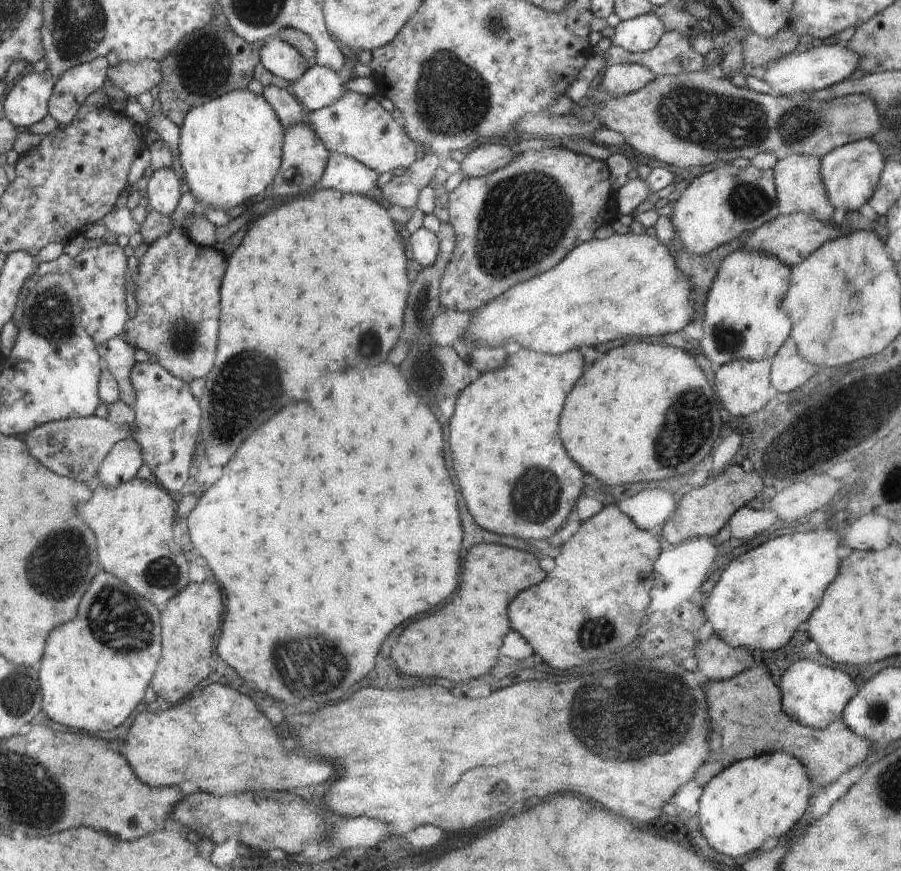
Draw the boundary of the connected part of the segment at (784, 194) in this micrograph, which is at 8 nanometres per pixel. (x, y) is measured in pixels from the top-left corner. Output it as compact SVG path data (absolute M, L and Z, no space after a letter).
M796 154L786 157L778 161L776 166L774 166L773 176L778 200L779 215L790 216L797 213L814 214L814 216L819 220L822 220L822 222L832 221L835 209L834 206L828 202L828 196L826 194L824 184L822 184L822 178L820 176L820 159L804 154Z

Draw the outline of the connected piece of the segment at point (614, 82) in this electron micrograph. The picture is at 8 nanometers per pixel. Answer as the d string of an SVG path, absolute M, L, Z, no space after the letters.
M615 63L601 75L598 91L614 98L632 94L657 78L652 70L636 63Z

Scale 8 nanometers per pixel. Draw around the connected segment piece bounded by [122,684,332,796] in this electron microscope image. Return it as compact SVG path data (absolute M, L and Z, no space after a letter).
M222 684L202 688L200 694L184 699L166 712L162 710L160 718L158 712L148 710L138 714L122 746L122 754L128 754L132 770L150 786L170 788L182 782L196 782L200 791L220 796L258 790L258 778L262 790L294 790L294 786L320 784L332 772L330 766L320 764L316 757L308 756L312 758L310 762L300 756L298 749L286 752L278 736L274 742L274 726L258 712L254 702Z

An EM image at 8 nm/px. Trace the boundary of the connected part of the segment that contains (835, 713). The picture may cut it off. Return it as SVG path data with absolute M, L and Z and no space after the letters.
M804 659L792 663L786 672L781 676L781 683L779 684L781 695L781 703L783 711L794 721L806 726L812 726L815 729L825 729L830 723L836 722L843 718L844 707L848 701L856 696L859 691L854 681L848 673L841 669L831 668L814 661Z

